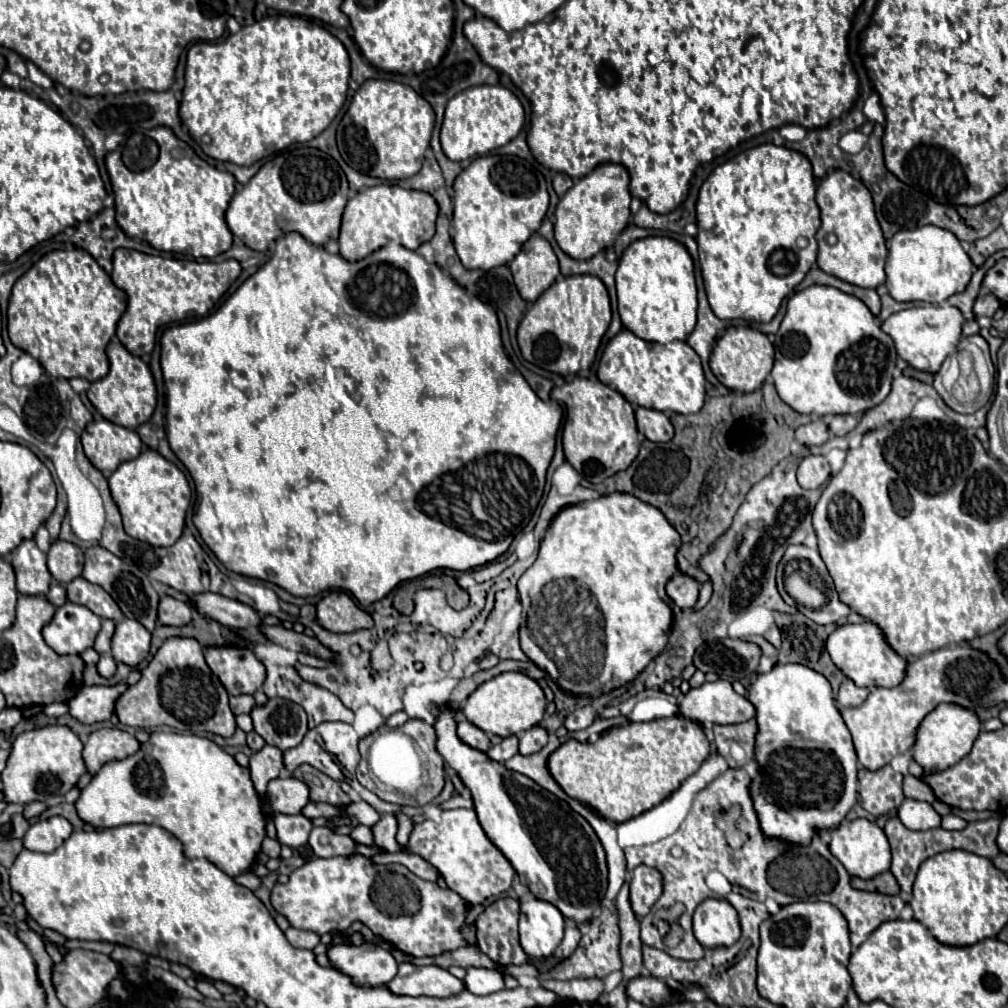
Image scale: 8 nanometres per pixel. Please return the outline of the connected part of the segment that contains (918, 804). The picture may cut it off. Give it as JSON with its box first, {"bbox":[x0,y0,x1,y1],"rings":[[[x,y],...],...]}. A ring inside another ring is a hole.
{"bbox":[898,799,940,831],"rings":[[[904,799],[898,811],[898,817],[912,831],[940,827],[940,815],[932,809],[932,805],[916,799]]]}

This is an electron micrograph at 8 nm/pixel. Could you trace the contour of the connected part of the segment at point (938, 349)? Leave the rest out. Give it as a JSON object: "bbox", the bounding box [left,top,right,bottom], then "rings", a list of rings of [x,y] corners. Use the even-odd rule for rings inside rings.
{"bbox":[882,305,964,373],"rings":[[[924,305],[924,307],[910,307],[890,315],[882,323],[882,331],[894,339],[898,355],[906,359],[914,369],[936,373],[942,361],[956,349],[964,321],[964,315],[958,307],[946,305],[940,309],[940,313],[930,313],[930,305]]]}

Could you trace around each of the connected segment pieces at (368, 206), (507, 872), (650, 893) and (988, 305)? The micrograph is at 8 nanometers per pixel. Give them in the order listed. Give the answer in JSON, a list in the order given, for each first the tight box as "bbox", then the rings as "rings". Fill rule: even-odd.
[{"bbox":[340,185,438,261],"rings":[[[376,185],[352,197],[342,215],[340,229],[340,255],[346,261],[360,261],[372,251],[380,249],[386,241],[404,245],[406,249],[418,249],[420,243],[430,241],[436,233],[438,203],[430,193],[408,191],[398,185]]]},{"bbox":[406,809,516,905],"rings":[[[474,809],[442,811],[438,821],[426,819],[414,825],[406,849],[432,863],[446,879],[446,885],[462,895],[470,905],[484,903],[488,897],[508,891],[512,877],[516,875],[512,863],[500,853],[500,849],[496,849],[496,845],[492,845],[492,841],[488,841],[484,829],[480,829]]]},{"bbox":[630,865,664,919],"rings":[[[638,865],[632,871],[632,879],[630,879],[630,901],[632,901],[632,909],[634,913],[642,919],[650,907],[658,901],[658,897],[664,891],[662,885],[662,877],[658,869],[652,869],[648,865]]]},{"bbox":[972,291,1000,317],"rings":[[[980,291],[972,311],[974,311],[976,317],[992,317],[998,311],[998,307],[1000,307],[1000,303],[994,295],[990,295],[988,291]]]}]

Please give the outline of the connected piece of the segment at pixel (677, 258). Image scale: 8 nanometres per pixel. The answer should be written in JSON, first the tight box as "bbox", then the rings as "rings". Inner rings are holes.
{"bbox":[616,237,696,341],"rings":[[[646,237],[634,241],[620,257],[616,271],[618,311],[626,329],[644,341],[686,341],[696,327],[696,281],[688,249],[670,237]]]}

